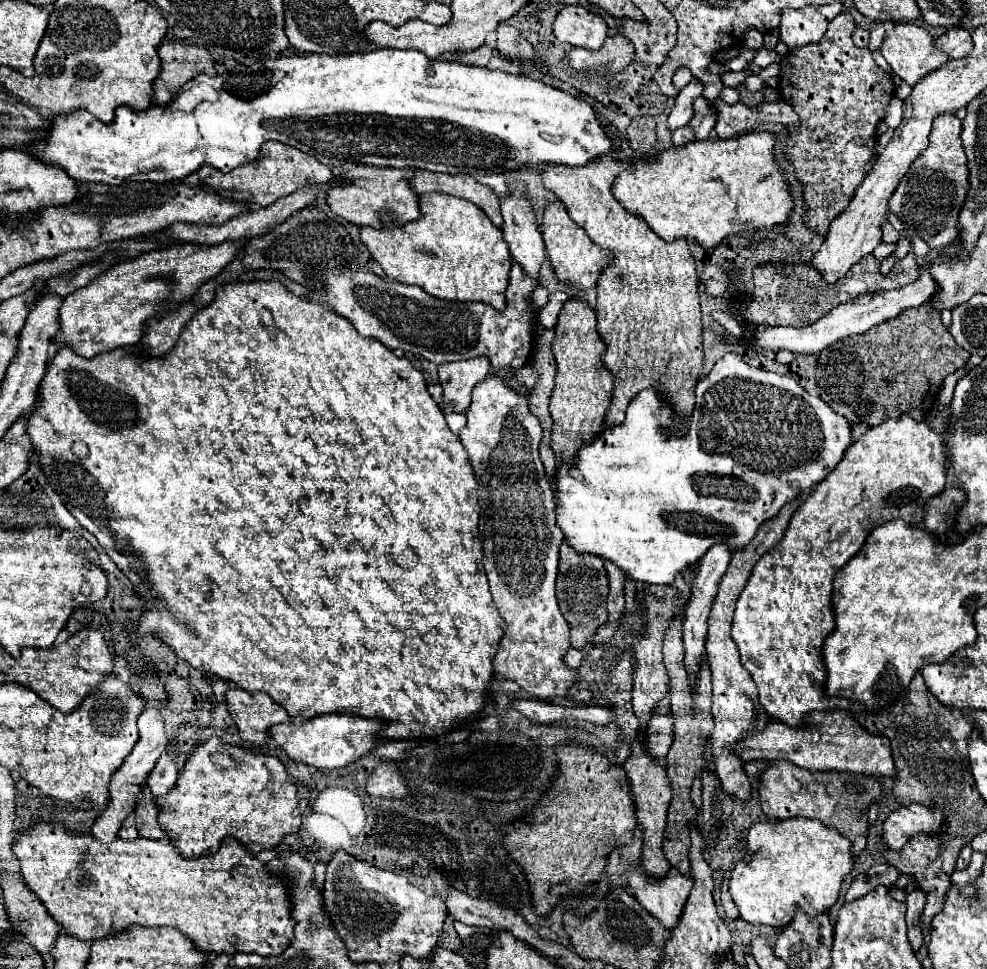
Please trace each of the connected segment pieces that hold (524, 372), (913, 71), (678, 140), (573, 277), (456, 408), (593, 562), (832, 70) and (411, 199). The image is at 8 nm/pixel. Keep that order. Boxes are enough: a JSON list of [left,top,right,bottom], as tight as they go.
[[519,361,537,389],[881,23,947,87],[673,125,695,147],[543,201,611,291],[439,357,489,413],[557,541,609,649],[752,13,895,235],[327,165,419,227]]

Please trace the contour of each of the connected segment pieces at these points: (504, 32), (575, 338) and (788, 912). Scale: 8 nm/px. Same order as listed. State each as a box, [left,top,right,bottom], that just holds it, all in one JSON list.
[[497,23,533,61],[549,299,613,463],[729,817,855,929]]

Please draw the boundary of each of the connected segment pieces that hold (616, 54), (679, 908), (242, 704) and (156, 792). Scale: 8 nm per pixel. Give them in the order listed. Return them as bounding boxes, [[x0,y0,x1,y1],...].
[[569,33,635,73],[627,867,693,929],[227,689,289,745],[147,747,179,801]]

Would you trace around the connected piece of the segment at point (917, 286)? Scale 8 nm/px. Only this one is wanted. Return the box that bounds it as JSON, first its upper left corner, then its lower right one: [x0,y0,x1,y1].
[749,269,939,353]

